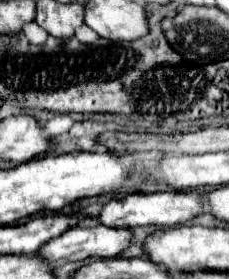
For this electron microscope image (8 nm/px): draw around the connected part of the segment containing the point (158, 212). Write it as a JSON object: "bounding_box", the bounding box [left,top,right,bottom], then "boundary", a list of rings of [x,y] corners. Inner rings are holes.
{"bounding_box":[89,190,203,228],"boundary":[[[167,190],[167,192],[157,192],[157,194],[131,194],[127,198],[121,200],[109,200],[107,204],[103,204],[99,214],[91,214],[89,220],[95,220],[103,226],[109,228],[133,228],[133,226],[159,226],[159,228],[171,228],[177,226],[181,222],[191,220],[193,216],[203,214],[203,202],[195,192],[175,192],[175,190]]]}

